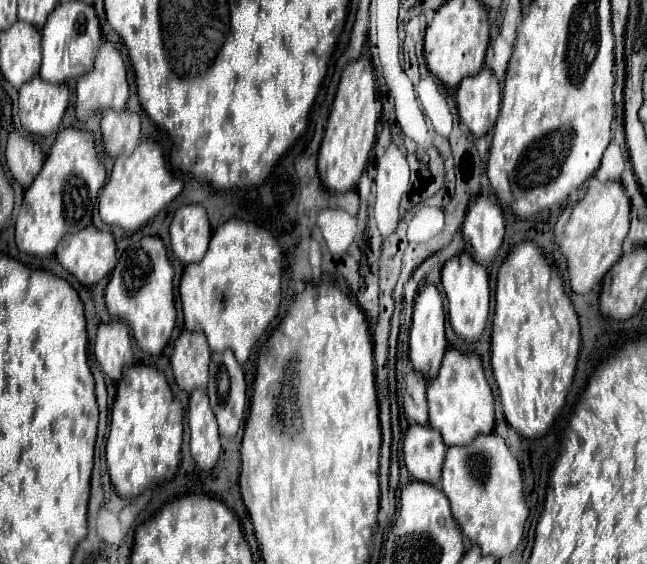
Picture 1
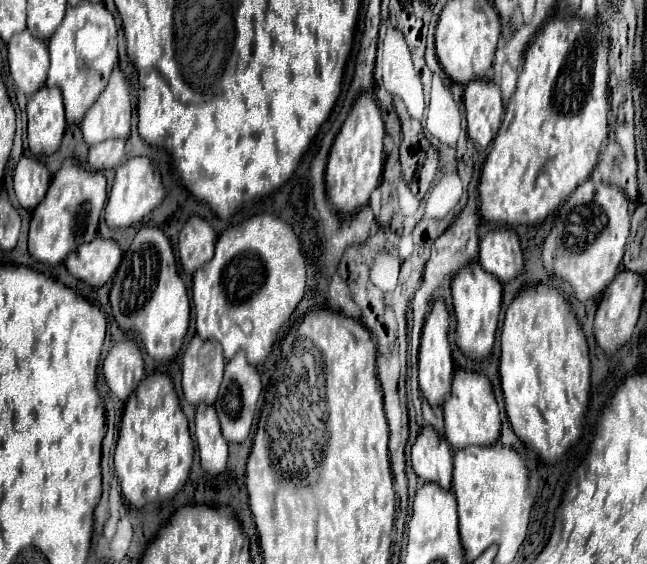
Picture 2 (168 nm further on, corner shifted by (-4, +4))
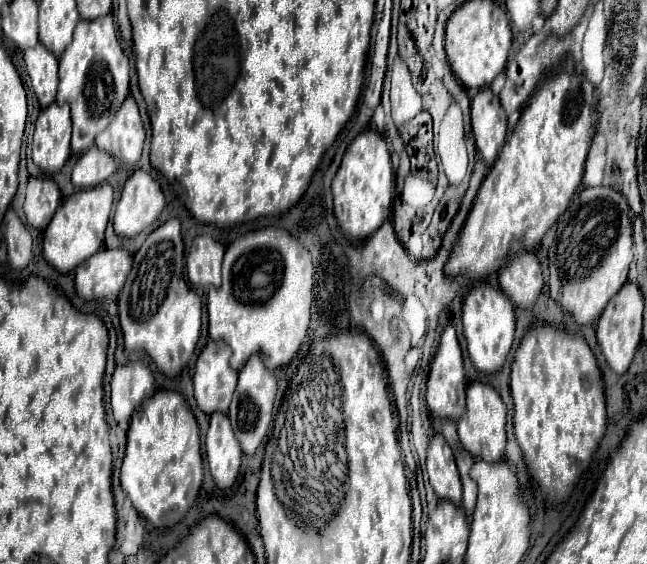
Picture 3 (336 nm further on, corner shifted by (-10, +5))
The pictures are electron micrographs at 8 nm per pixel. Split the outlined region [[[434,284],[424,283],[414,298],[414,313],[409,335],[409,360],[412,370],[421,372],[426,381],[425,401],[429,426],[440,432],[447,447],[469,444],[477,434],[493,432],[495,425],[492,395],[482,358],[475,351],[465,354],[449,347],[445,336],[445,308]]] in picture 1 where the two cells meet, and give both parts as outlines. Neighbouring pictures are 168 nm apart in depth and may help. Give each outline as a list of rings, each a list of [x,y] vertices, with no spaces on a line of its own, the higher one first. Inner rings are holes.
[[[424,283],[414,298],[414,313],[412,314],[412,327],[409,335],[409,360],[412,370],[421,372],[425,379],[433,378],[443,360],[449,343],[445,336],[445,308],[442,296],[434,284]]]
[[[449,347],[441,360],[438,373],[426,381],[427,420],[430,427],[440,432],[447,447],[469,444],[477,434],[494,431],[495,399],[491,387],[486,382],[482,362],[482,358],[475,351],[465,354]]]

